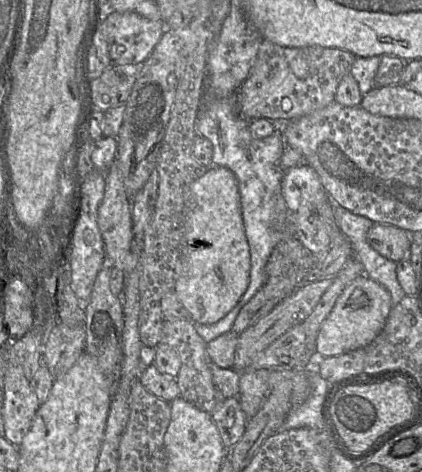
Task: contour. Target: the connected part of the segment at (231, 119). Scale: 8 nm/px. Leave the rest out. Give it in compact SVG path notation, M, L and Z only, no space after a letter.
M207 84L204 85L200 108L195 120L196 136L202 136L212 144L210 165L230 169L237 179L242 220L249 245L251 263L248 287L235 307L214 324L195 324L197 333L205 343L231 331L240 310L265 284L266 264L275 245L283 237L281 233L272 229L272 218L277 197L282 193L283 170L278 162L285 147L285 141L281 134L276 131L270 137L265 137L262 140L254 139L249 127L247 127L250 121L239 115L234 94L218 97L210 92Z

